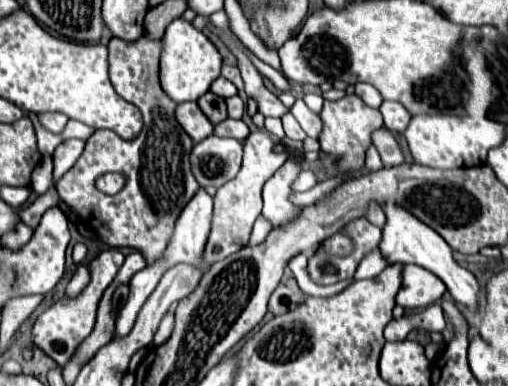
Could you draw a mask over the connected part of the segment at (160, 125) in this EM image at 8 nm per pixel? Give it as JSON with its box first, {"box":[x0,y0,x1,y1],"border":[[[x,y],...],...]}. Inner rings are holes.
{"box":[56,37,200,265],"border":[[[140,37],[134,43],[110,39],[110,81],[120,97],[138,105],[144,117],[144,129],[134,141],[124,141],[114,131],[96,131],[86,141],[86,147],[74,167],[56,183],[60,199],[78,211],[82,223],[90,231],[94,231],[102,243],[110,248],[136,249],[144,255],[148,265],[162,257],[172,237],[176,217],[200,189],[200,185],[194,181],[188,159],[194,141],[176,123],[176,103],[162,91],[158,83],[160,49],[160,41],[152,41],[146,37]],[[108,171],[124,175],[126,183],[116,195],[104,195],[94,187],[94,181]],[[146,205],[150,205],[160,215],[160,223],[156,227],[148,227],[142,219],[142,211]]]}

